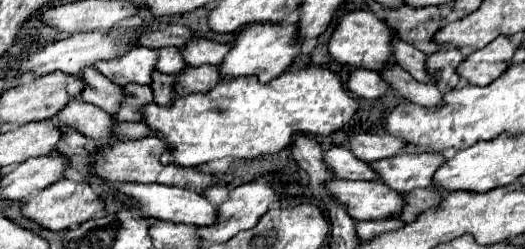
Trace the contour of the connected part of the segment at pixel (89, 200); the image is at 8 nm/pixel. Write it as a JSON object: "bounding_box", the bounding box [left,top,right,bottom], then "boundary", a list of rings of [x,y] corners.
{"bounding_box":[21,180,105,230],"boundary":[[[59,180],[59,182],[51,184],[49,188],[29,196],[29,200],[25,200],[21,204],[21,214],[23,214],[23,218],[35,222],[39,228],[45,228],[45,230],[67,230],[71,226],[87,222],[89,218],[93,218],[93,214],[103,212],[103,208],[105,208],[103,200],[91,190],[91,186],[87,182]]]}

